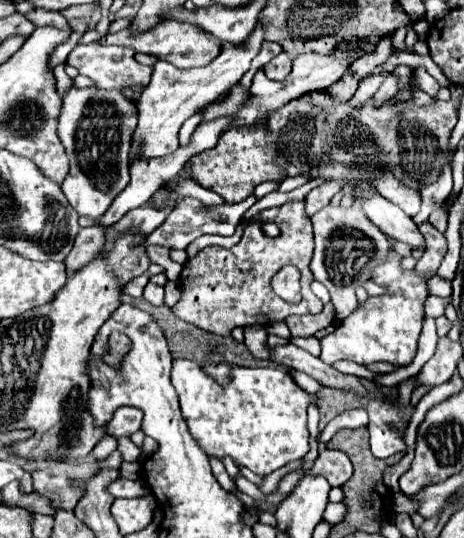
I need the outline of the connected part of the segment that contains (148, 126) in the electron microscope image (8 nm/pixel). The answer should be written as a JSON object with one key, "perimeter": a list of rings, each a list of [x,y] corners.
{"perimeter":[[[258,23],[254,33],[250,35],[250,39],[240,45],[240,47],[234,47],[234,45],[224,45],[224,51],[206,67],[194,67],[194,69],[176,69],[172,63],[160,59],[156,61],[154,65],[154,75],[152,75],[152,81],[150,85],[142,91],[142,97],[138,99],[138,127],[136,127],[136,133],[132,135],[132,157],[130,157],[130,163],[134,159],[150,159],[150,157],[160,157],[160,155],[170,155],[178,149],[178,131],[182,127],[182,123],[192,117],[198,109],[202,109],[204,105],[212,103],[222,91],[234,87],[242,75],[250,69],[250,61],[260,53],[260,45],[264,41],[264,25]]]}

